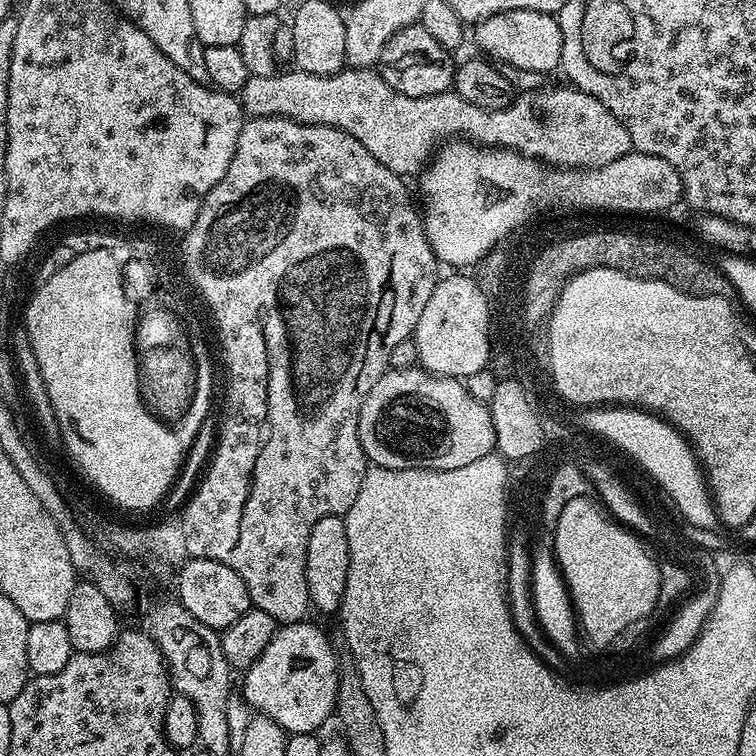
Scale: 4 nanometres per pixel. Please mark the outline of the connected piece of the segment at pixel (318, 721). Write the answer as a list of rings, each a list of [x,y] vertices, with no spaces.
[[[301,622],[277,627],[274,638],[262,654],[243,673],[242,697],[250,709],[278,722],[284,731],[319,733],[320,727],[333,719],[338,698],[338,678],[341,661],[328,641],[328,636],[316,624]]]

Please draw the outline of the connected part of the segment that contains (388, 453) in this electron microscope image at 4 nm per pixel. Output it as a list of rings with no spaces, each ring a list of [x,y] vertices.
[[[419,366],[389,367],[382,378],[374,382],[374,390],[366,394],[366,402],[362,402],[362,410],[358,414],[358,438],[369,465],[390,470],[458,470],[458,466],[470,466],[470,462],[478,462],[478,458],[493,455],[496,446],[494,422],[487,403],[474,398],[463,379],[436,376]]]

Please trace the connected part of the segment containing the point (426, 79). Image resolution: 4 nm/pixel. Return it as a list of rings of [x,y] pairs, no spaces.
[[[417,22],[398,30],[398,34],[394,34],[390,42],[386,42],[380,55],[378,71],[386,83],[398,90],[398,94],[406,94],[410,98],[426,98],[452,88],[452,59],[453,57],[442,46],[438,46],[434,37]]]

